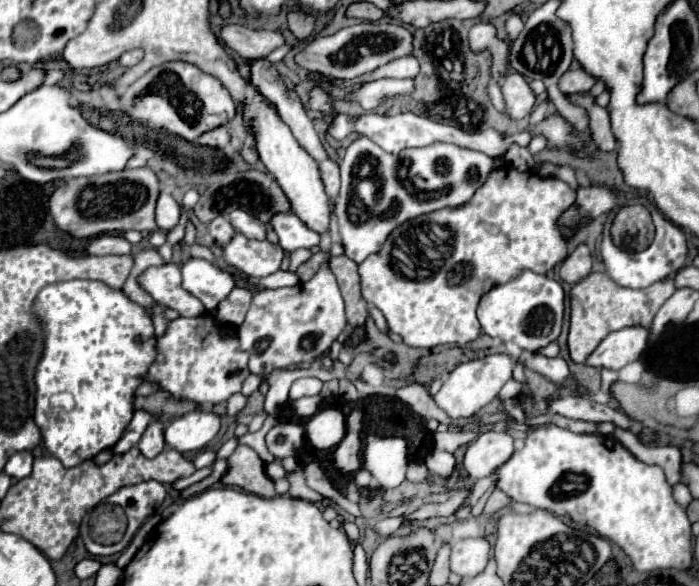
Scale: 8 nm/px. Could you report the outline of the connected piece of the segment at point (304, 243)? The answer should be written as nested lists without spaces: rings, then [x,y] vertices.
[[[296,214],[274,216],[272,226],[280,236],[280,244],[292,244],[292,252],[298,248],[312,248],[320,244],[320,234],[310,230]]]

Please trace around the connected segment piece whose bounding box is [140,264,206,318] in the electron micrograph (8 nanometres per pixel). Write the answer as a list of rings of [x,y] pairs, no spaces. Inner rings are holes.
[[[166,264],[158,268],[148,268],[140,282],[144,290],[162,306],[178,310],[186,318],[196,318],[206,312],[204,304],[182,288],[180,268],[176,264]]]

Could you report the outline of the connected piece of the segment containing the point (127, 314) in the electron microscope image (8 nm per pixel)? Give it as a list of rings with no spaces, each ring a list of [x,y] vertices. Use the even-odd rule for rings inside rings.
[[[68,280],[44,286],[32,304],[32,314],[44,332],[44,350],[34,370],[34,422],[50,456],[72,468],[112,448],[128,428],[134,416],[134,392],[158,356],[152,316],[122,290],[98,280]]]

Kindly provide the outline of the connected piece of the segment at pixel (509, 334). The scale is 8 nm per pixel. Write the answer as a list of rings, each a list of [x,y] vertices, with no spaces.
[[[524,270],[516,278],[492,288],[486,296],[482,296],[478,320],[484,334],[500,338],[502,342],[514,342],[522,350],[536,352],[554,342],[562,332],[564,288],[554,278]]]

